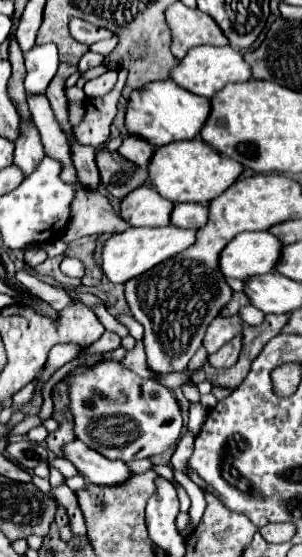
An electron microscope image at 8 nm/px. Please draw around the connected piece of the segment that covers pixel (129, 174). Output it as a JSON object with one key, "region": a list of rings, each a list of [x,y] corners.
{"region":[[[97,152],[97,168],[101,172],[101,184],[115,198],[125,198],[131,190],[147,182],[147,170],[127,162],[117,152]]]}

